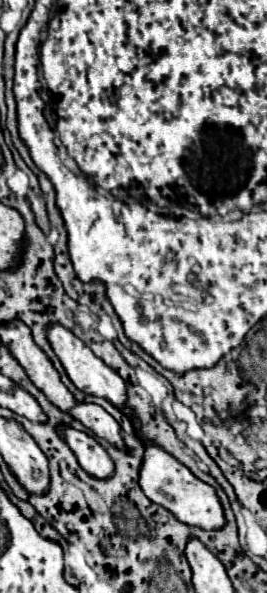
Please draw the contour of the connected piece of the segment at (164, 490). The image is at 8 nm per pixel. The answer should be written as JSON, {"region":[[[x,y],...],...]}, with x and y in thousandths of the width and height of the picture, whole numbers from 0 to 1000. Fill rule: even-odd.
{"region":[[[539,744],[524,821],[562,845],[577,845],[584,852],[607,852],[644,868],[659,868],[667,879],[682,879],[697,885],[734,885],[757,892],[839,889],[839,862],[831,862],[831,852],[824,852],[801,825],[787,818],[757,815],[749,808],[734,808],[704,788],[689,788],[674,777],[659,777],[637,764],[622,764],[577,744]]]}

